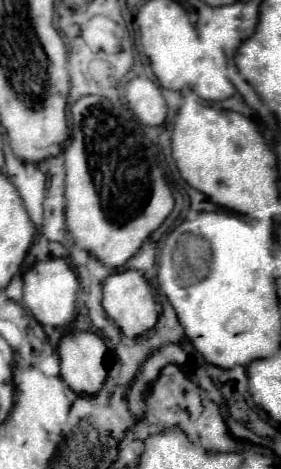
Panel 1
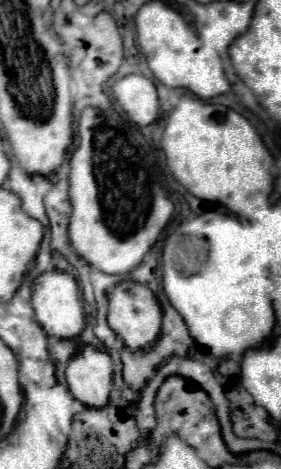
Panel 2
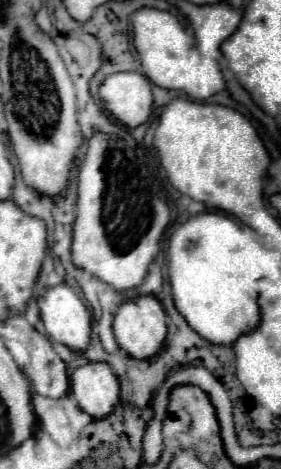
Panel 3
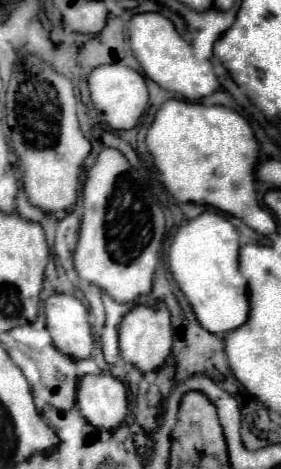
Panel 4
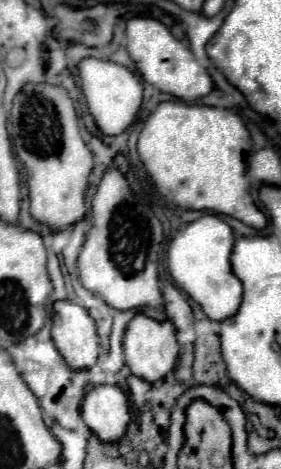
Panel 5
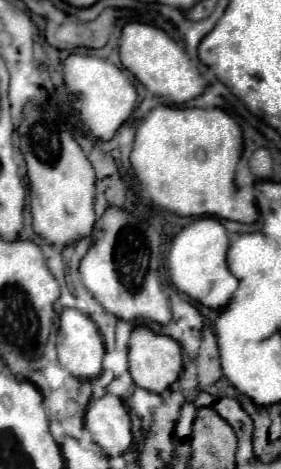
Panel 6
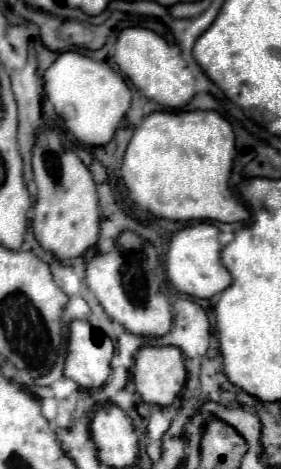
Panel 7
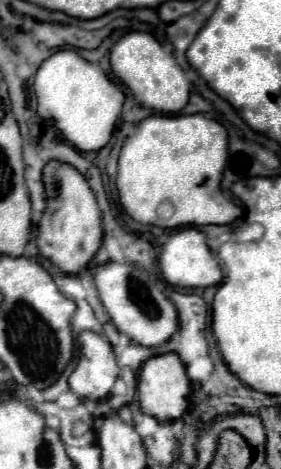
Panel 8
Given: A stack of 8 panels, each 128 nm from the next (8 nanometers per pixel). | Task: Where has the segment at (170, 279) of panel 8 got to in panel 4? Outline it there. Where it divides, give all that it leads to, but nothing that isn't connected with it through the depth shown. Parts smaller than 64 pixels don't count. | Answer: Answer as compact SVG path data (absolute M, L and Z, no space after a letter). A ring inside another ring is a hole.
M202 212L178 228L168 252L170 272L186 296L200 326L212 334L226 336L248 322L248 282L238 270L240 240L228 218L218 212Z

